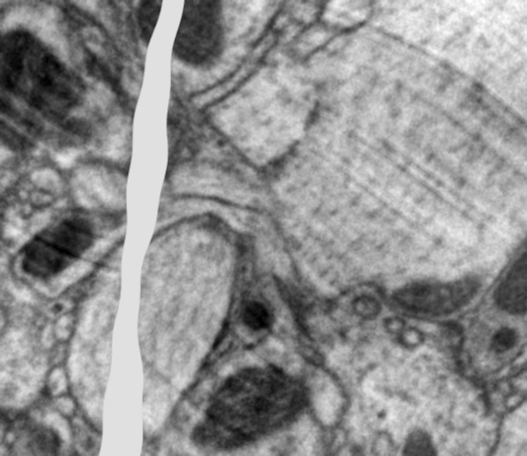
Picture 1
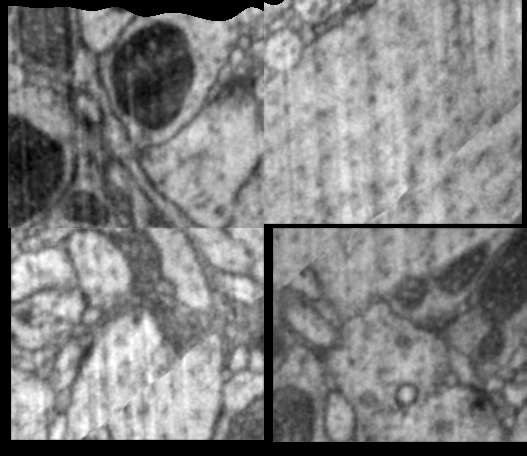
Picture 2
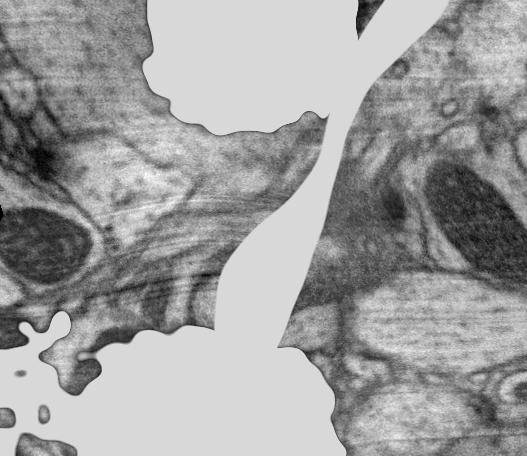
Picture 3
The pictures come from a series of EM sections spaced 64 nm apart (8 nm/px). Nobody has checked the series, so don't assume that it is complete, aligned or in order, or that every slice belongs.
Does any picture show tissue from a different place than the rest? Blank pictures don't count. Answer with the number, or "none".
none

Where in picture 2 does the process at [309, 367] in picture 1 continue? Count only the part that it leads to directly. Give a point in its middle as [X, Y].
[340, 421]

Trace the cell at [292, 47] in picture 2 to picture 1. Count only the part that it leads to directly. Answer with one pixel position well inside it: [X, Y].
[346, 9]

